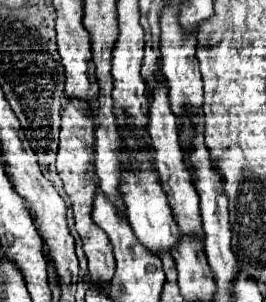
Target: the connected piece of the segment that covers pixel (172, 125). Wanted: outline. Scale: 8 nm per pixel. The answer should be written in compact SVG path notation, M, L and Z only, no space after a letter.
M159 76L159 84L161 86L151 94L151 102L149 102L149 136L151 136L151 148L153 148L153 162L161 176L161 184L163 184L169 204L171 204L175 222L179 224L179 230L183 234L195 234L195 236L203 238L201 216L199 216L199 198L197 198L197 192L193 186L193 176L183 162L183 150L181 150L179 138L177 138L177 118L169 108L167 86L165 86L163 76Z

